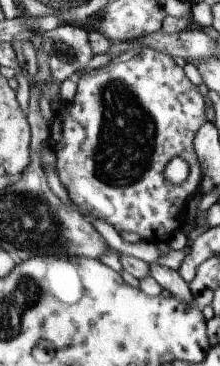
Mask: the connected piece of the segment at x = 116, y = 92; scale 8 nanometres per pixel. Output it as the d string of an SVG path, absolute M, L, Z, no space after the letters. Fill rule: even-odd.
M143 47L137 49L130 54L130 61L120 61L120 63L108 64L98 69L87 71L77 81L77 90L72 101L62 102L59 105L59 111L54 114L52 123L50 125L50 148L55 155L55 169L60 185L65 189L67 196L72 204L82 215L89 217L96 217L106 221L109 225L112 225L117 233L124 233L124 231L132 231L137 233L142 239L149 242L167 242L168 237L178 229L180 225L180 219L182 219L182 213L186 209L186 201L192 193L196 193L198 189L198 183L200 183L200 164L198 163L194 148L193 141L196 131L204 125L204 113L202 113L202 107L204 107L204 97L200 95L198 87L193 83L190 83L189 79L186 79L182 68L176 65L169 55L156 51L151 47ZM174 157L181 157L188 163L188 177L180 183L180 185L172 185L164 179L162 171L166 167L166 163Z

